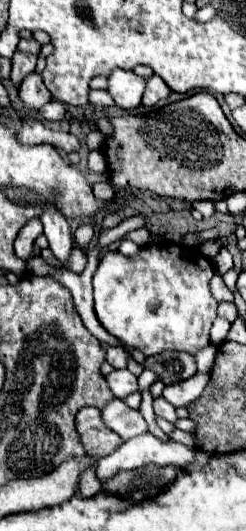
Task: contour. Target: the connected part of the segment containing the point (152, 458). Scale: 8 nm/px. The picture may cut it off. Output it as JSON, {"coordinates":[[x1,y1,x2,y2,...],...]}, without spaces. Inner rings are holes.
{"coordinates":[[144,434,144,436,136,436,125,441,110,456,100,458,95,473,100,482,104,483,122,470,140,468,146,464,184,468,192,460,194,460,192,448,180,442,172,442,172,440,162,442,160,438,152,434]]}

